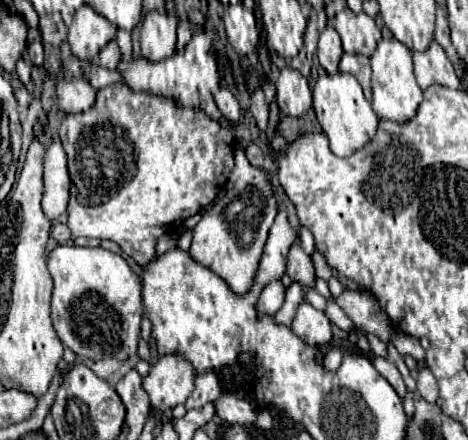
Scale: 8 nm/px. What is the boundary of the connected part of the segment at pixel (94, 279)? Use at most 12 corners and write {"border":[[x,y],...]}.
{"border":[[58,246],[52,322],[90,362],[138,350],[142,280],[120,254]]}

